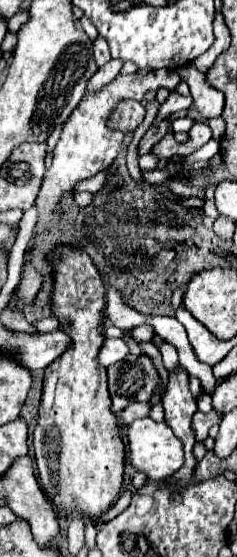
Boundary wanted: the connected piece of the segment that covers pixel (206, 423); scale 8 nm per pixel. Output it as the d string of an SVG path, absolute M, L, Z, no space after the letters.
M196 412L192 422L194 422L194 436L196 436L196 442L202 442L206 436L208 436L208 430L214 426L214 424L220 424L220 416L216 412Z

